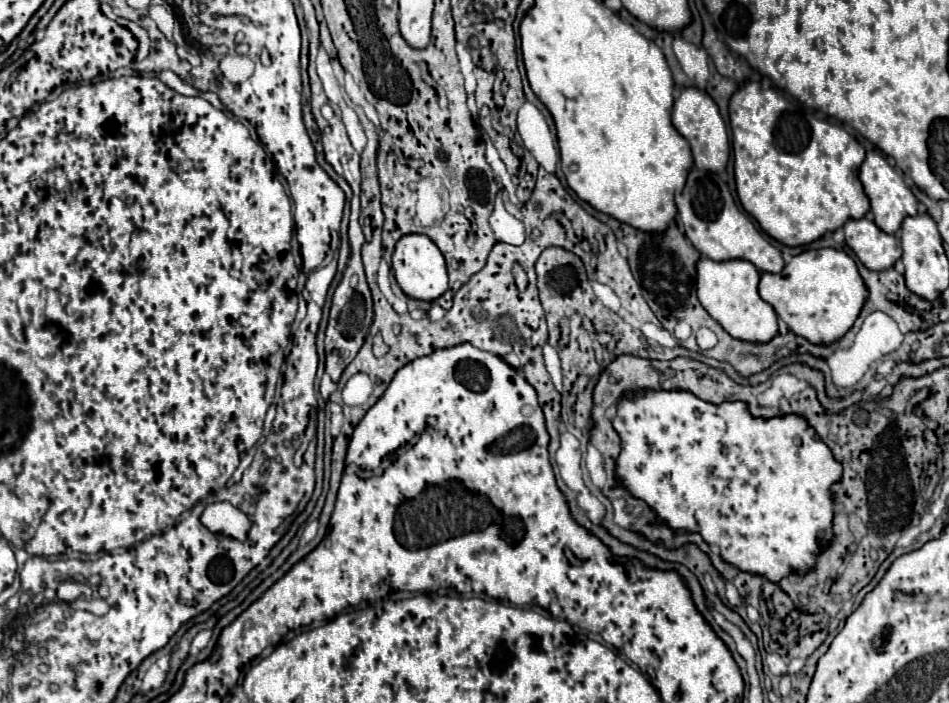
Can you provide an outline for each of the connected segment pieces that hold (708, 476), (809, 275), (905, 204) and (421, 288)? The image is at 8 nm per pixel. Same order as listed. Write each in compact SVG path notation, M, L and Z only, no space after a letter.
M647 390L635 400L623 398L617 404L613 426L623 446L617 458L617 476L629 492L645 500L657 512L659 522L691 532L697 526L709 544L719 544L723 560L739 566L739 570L763 574L771 582L779 582L791 572L805 574L815 564L815 554L831 540L835 504L831 502L829 486L841 478L841 464L807 430L803 418L795 418L795 414L771 420L751 418L743 402L715 406L687 392Z
M821 248L795 256L789 262L789 276L763 272L759 294L775 308L793 334L803 336L811 344L829 346L851 330L869 296L869 290L851 256L835 248Z
M869 150L867 158L861 166L859 178L863 182L865 194L871 202L871 212L875 214L875 224L887 232L887 234L895 234L901 228L901 222L905 216L917 216L917 198L913 196L913 192L909 190L909 186L903 182L903 176L895 172L895 168L877 152Z
M423 234L403 236L393 252L393 272L401 290L415 300L435 300L447 292L447 270L439 248Z

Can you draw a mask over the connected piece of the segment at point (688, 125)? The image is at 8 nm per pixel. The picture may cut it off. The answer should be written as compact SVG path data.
M683 88L673 106L673 126L689 142L695 166L707 172L723 172L729 160L729 136L717 104L699 88Z

